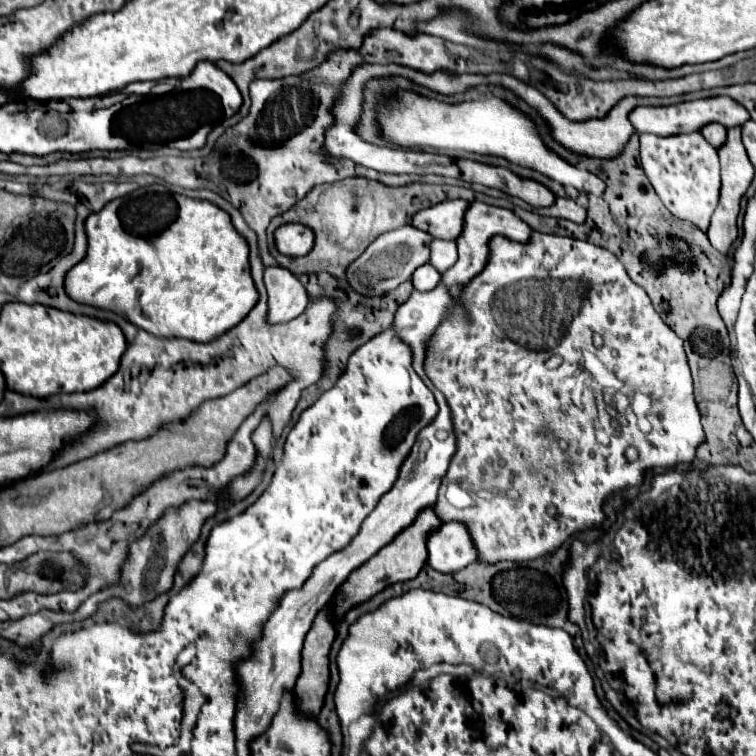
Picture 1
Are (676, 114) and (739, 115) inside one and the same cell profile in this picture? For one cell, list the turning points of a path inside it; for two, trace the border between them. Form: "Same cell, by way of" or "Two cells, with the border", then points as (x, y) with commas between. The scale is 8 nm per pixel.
Same cell, by way of (673, 118)

